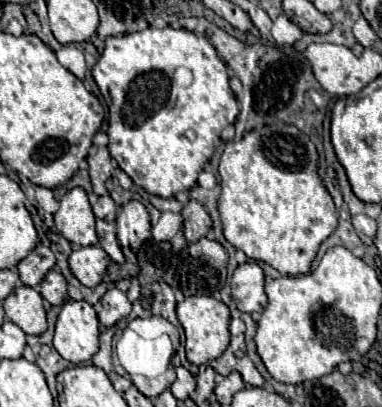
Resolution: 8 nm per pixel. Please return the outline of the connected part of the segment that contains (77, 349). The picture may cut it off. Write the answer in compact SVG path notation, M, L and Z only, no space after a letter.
M68 300L56 320L54 348L68 362L88 362L98 352L98 334L94 308L84 300Z

